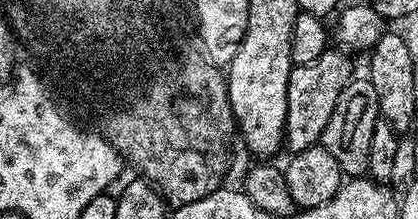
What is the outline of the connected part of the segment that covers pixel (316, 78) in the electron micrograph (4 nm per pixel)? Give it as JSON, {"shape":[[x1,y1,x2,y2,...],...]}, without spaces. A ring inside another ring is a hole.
{"shape":[[343,51,322,53,316,61,308,65,296,65,289,75,287,84,287,132,285,145,292,154,318,146,323,139,325,123,339,98,339,92,352,80,348,54]]}

